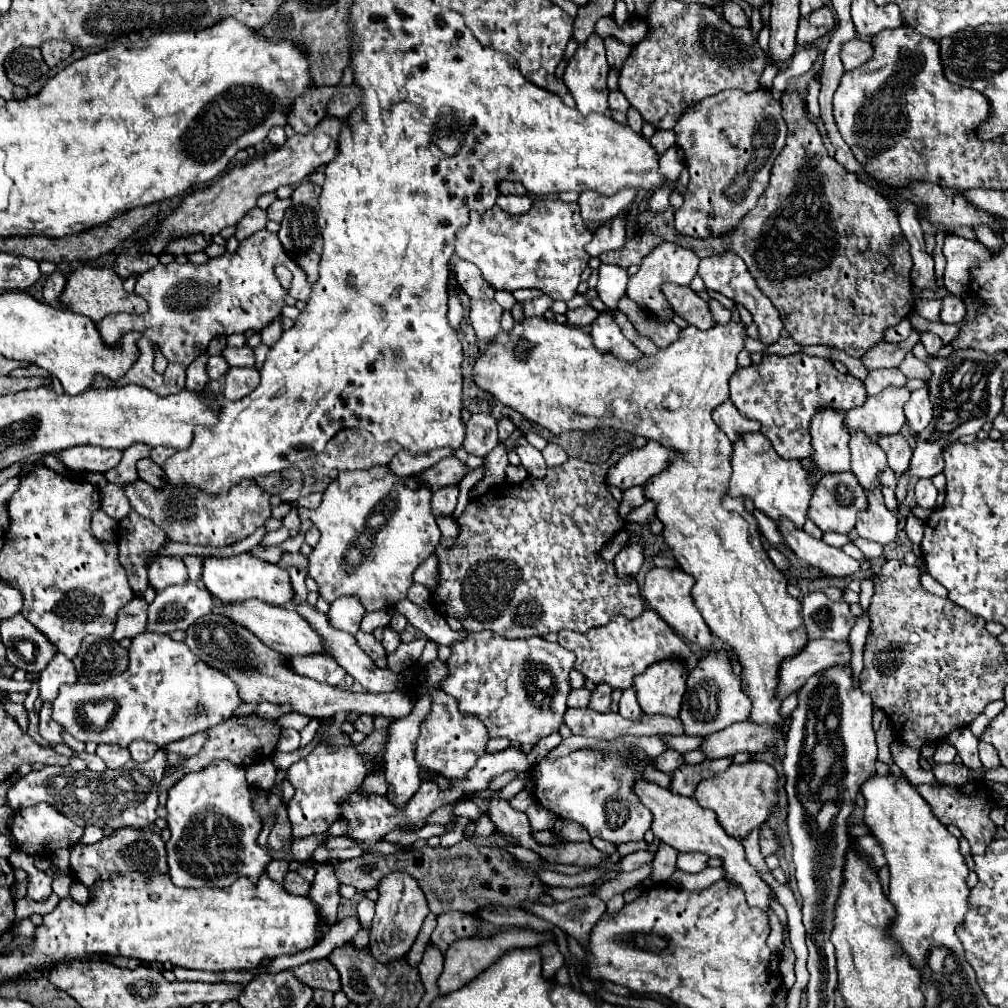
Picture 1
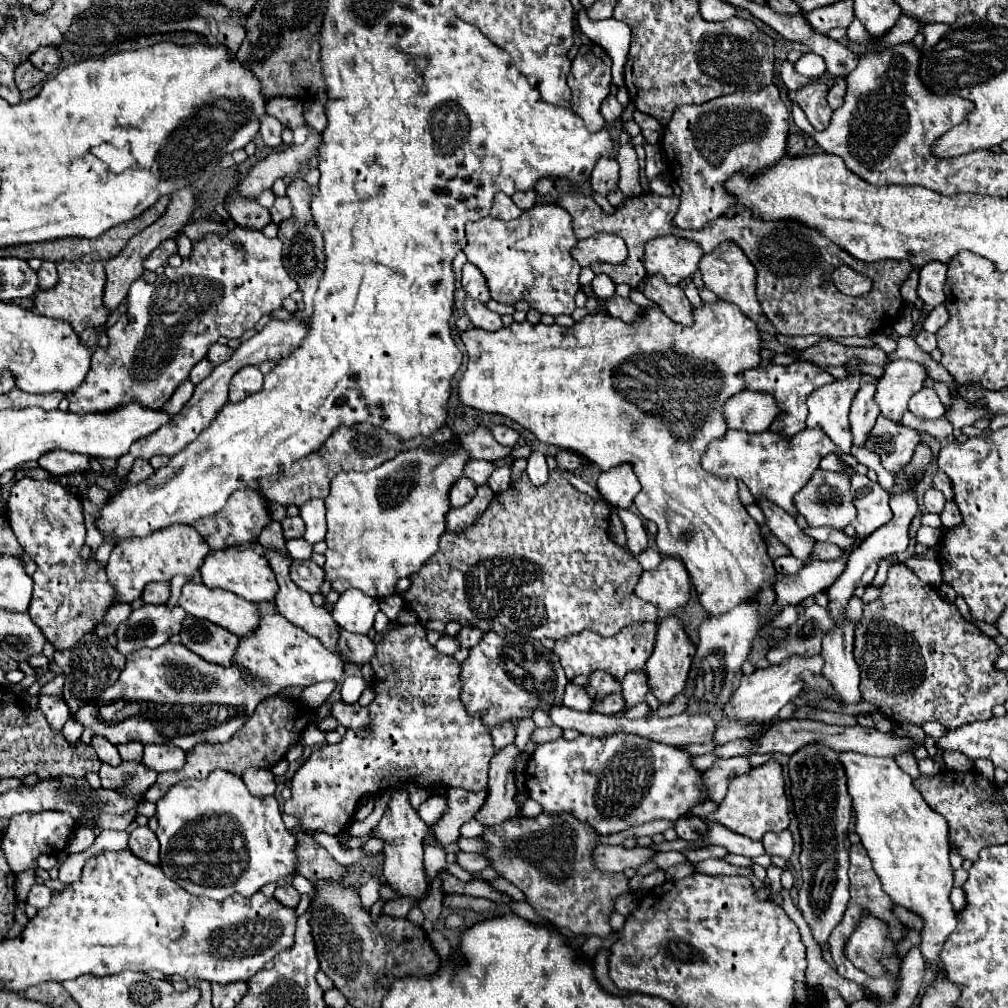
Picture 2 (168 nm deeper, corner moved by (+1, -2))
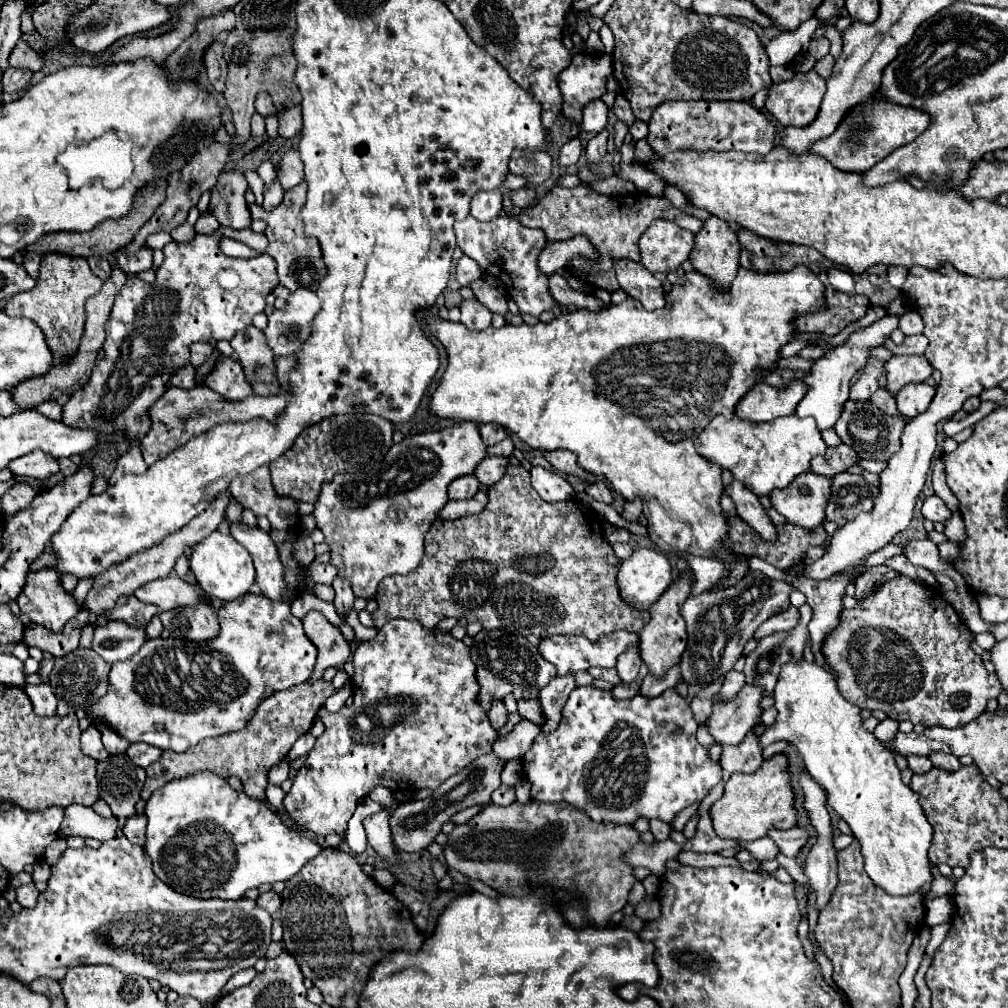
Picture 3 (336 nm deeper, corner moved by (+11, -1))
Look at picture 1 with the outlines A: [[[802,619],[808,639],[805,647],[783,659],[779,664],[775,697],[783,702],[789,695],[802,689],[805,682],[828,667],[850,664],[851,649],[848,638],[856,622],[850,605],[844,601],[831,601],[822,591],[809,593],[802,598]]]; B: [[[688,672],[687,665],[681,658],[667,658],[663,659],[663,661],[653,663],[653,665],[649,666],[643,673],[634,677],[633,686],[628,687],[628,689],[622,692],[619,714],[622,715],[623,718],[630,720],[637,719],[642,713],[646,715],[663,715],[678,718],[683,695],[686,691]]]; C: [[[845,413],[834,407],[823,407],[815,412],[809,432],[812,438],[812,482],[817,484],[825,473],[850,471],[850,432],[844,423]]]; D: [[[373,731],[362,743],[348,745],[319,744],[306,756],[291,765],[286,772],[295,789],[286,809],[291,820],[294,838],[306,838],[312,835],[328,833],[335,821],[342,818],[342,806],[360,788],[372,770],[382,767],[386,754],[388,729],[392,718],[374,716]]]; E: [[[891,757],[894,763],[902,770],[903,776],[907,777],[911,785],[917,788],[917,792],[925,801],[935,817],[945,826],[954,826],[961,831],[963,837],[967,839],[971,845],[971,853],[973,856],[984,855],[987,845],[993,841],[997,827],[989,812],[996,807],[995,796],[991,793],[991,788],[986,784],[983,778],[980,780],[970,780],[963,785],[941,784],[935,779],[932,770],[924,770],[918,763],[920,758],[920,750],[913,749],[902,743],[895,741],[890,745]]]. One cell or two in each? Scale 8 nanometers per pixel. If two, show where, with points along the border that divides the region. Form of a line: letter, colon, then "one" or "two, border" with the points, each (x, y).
A: two, border (808, 641), (821, 637), (836, 641), (847, 641)
B: two, border (632, 686), (637, 699), (642, 712)
C: one
D: one
E: two, border (941, 784), (936, 782), (932, 784), (920, 783), (916, 787)

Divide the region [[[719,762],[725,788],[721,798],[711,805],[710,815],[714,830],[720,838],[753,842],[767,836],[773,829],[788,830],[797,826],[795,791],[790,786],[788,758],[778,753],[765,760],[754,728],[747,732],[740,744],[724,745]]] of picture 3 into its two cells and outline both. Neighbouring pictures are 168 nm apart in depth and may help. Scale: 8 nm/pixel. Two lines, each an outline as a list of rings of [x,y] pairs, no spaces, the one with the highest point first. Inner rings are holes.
[[[755,729],[747,732],[744,740],[736,746],[724,745],[719,759],[723,781],[730,779],[735,773],[756,772],[765,759],[762,757],[762,747]]]
[[[778,753],[764,760],[756,772],[730,775],[721,798],[710,807],[713,827],[720,838],[753,842],[767,836],[773,829],[788,830],[797,826],[795,791],[790,786],[788,763],[786,755]]]

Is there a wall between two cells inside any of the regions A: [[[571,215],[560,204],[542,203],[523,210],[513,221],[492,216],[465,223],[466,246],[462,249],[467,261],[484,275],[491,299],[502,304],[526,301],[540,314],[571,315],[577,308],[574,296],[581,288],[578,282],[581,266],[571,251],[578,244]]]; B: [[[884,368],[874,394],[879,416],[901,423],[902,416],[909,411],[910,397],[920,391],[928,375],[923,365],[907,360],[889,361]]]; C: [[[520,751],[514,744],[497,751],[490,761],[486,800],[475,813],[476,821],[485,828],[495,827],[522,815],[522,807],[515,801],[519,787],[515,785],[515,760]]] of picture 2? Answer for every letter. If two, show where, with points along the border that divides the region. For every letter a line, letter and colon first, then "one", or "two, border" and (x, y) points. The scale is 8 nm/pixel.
A: one
B: one
C: one

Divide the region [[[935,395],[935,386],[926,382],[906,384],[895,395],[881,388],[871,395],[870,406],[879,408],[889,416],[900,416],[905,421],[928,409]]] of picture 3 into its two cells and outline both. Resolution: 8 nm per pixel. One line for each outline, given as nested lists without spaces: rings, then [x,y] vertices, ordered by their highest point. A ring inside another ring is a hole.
[[[926,382],[906,384],[899,392],[893,395],[900,414],[909,416],[909,419],[918,416],[928,409],[935,395],[935,386]]]
[[[881,388],[875,392],[875,395],[871,395],[870,406],[879,408],[885,414],[889,416],[900,416],[905,421],[909,421],[909,416],[900,414],[898,407],[896,406],[895,398],[889,392],[885,391],[885,388]]]

